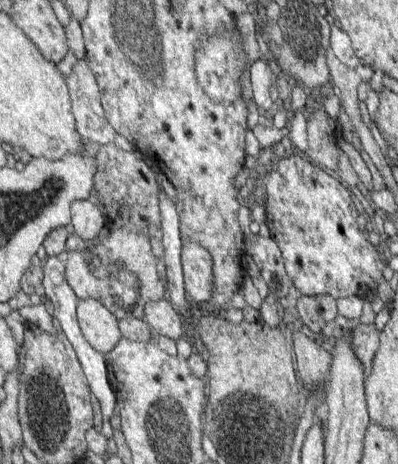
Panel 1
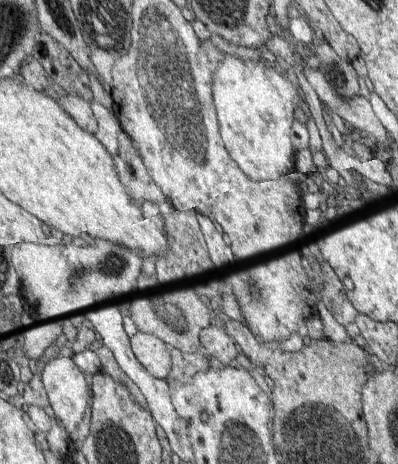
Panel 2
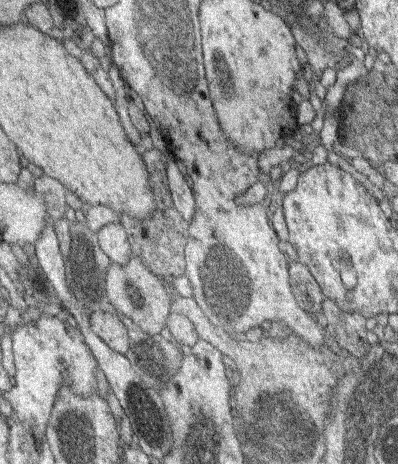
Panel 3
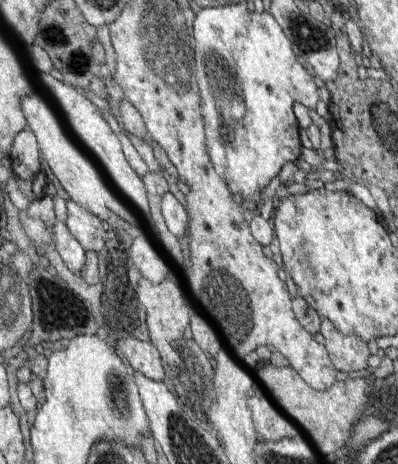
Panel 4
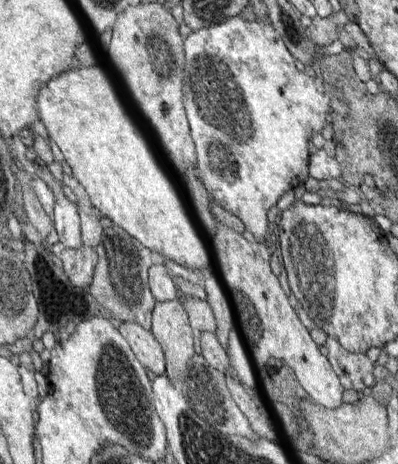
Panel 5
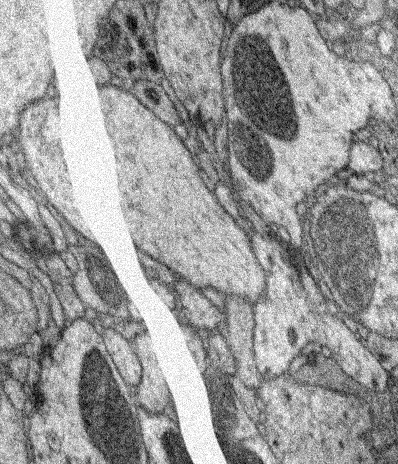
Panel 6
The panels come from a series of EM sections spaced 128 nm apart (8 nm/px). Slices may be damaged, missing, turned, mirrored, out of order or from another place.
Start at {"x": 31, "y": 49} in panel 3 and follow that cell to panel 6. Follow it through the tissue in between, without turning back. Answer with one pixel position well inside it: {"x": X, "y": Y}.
{"x": 146, "y": 177}

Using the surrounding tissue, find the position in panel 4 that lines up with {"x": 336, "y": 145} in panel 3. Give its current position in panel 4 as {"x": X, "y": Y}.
{"x": 330, "y": 160}

